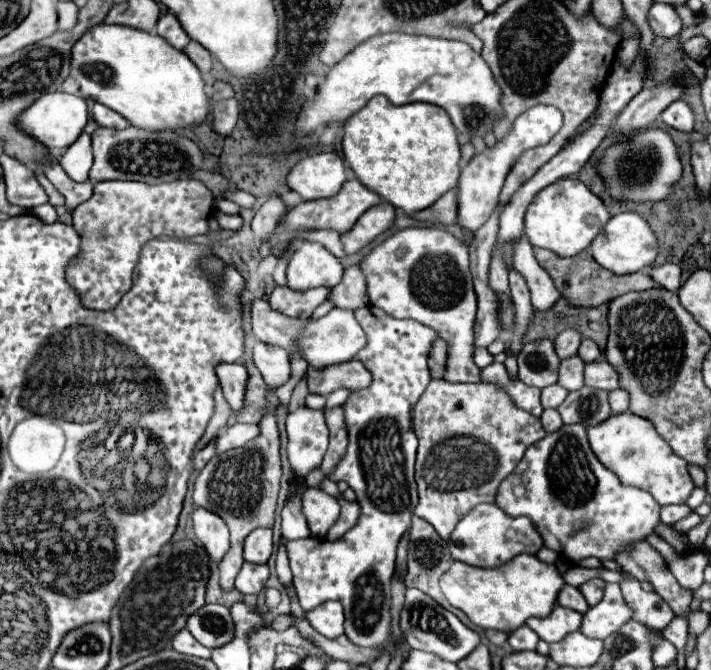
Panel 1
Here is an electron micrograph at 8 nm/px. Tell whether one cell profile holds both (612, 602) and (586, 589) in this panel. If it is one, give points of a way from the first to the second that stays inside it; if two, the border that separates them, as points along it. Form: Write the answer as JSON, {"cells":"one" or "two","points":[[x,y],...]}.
{"cells":"two","points":[[591,607],[595,606],[596,604],[599,604],[602,601],[602,598],[605,594],[605,587],[607,583]]}

